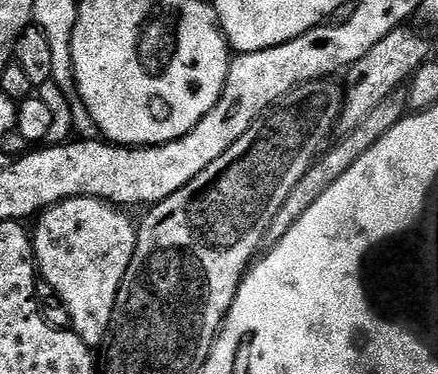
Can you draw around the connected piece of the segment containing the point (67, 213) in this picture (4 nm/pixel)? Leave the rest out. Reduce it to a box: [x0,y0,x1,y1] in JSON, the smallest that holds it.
[32,196,138,350]

